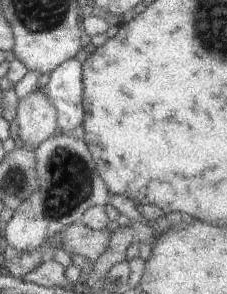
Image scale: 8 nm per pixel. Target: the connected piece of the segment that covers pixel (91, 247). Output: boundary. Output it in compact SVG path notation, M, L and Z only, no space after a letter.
M73 223L67 228L63 228L61 232L57 232L60 239L55 234L51 238L54 241L45 240L39 250L41 254L48 252L49 256L55 256L57 250L63 250L69 256L79 255L87 258L90 262L97 262L109 244L110 234L104 230L95 231L88 226Z

